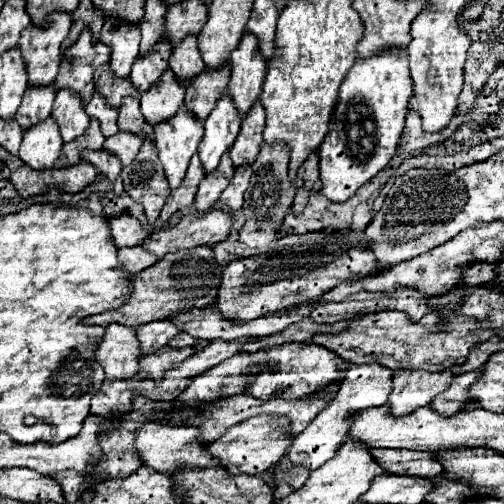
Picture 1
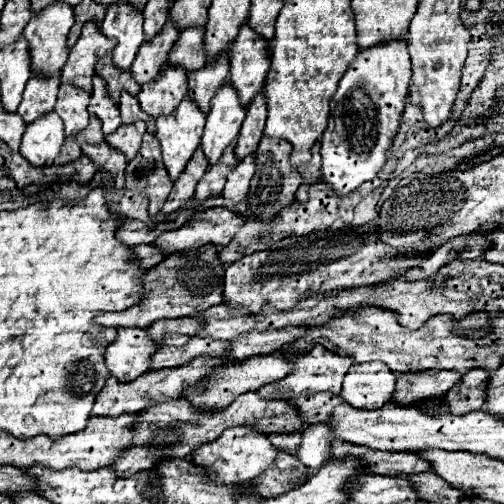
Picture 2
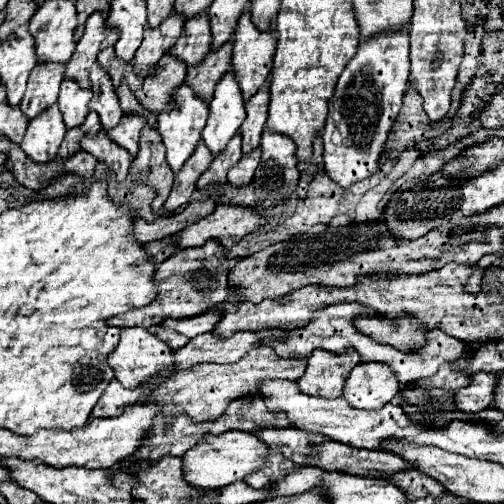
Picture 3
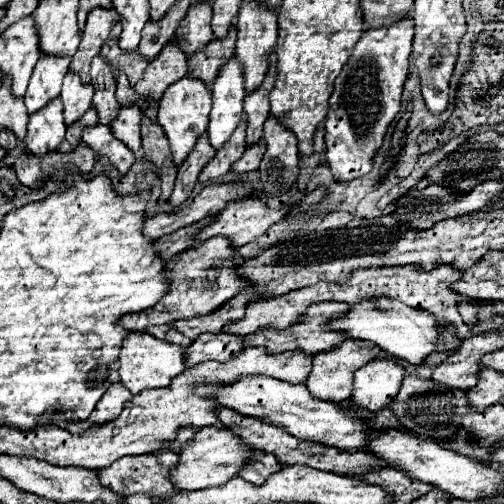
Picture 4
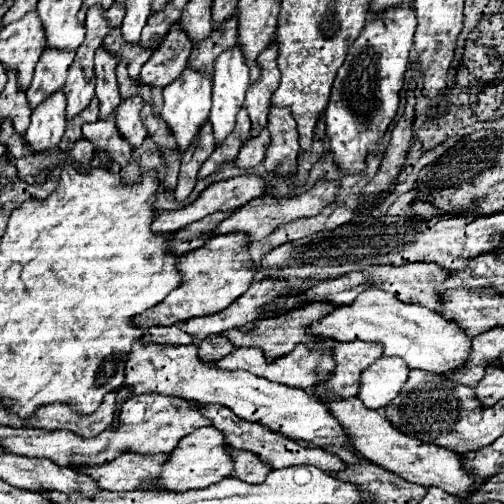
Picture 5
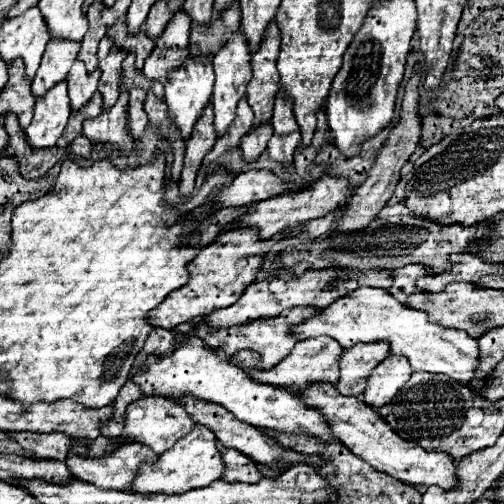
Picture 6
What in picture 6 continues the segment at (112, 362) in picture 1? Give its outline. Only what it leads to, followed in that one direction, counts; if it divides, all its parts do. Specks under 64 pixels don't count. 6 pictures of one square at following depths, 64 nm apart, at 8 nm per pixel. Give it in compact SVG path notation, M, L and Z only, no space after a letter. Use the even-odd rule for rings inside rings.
M184 344L162 358L150 356L148 368L138 372L132 380L136 380L140 388L144 388L146 396L178 398L182 394L192 394L194 398L224 406L238 420L256 428L268 428L278 432L304 432L318 438L332 436L320 412L316 412L314 408L306 408L294 392L286 388L272 388L270 384L258 384L240 366L230 364L226 356L216 356L216 352L210 352L206 346Z

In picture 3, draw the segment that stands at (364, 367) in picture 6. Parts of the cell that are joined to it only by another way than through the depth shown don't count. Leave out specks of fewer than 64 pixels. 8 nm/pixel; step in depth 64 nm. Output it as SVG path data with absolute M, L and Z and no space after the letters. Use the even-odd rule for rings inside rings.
M348 348L344 354L316 350L308 358L308 368L296 384L310 396L340 398L350 370L360 362L360 354L354 348Z

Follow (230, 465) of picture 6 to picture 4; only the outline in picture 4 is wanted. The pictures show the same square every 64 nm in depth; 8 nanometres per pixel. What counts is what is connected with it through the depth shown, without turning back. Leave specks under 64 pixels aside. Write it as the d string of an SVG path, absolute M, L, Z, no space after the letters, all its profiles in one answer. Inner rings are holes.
M250 451L246 456L246 466L238 472L240 478L260 486L268 476L283 468L273 454L260 451Z

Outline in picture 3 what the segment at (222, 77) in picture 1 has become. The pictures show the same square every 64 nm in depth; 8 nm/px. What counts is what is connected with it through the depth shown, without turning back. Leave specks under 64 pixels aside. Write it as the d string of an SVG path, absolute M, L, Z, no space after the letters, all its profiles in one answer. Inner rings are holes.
M228 40L220 48L210 50L200 64L188 66L186 82L206 102L210 102L210 98L212 98L212 92L214 92L216 82L224 76L224 72L228 72L232 68L230 66L230 60L232 60L232 44L234 44L234 40Z

